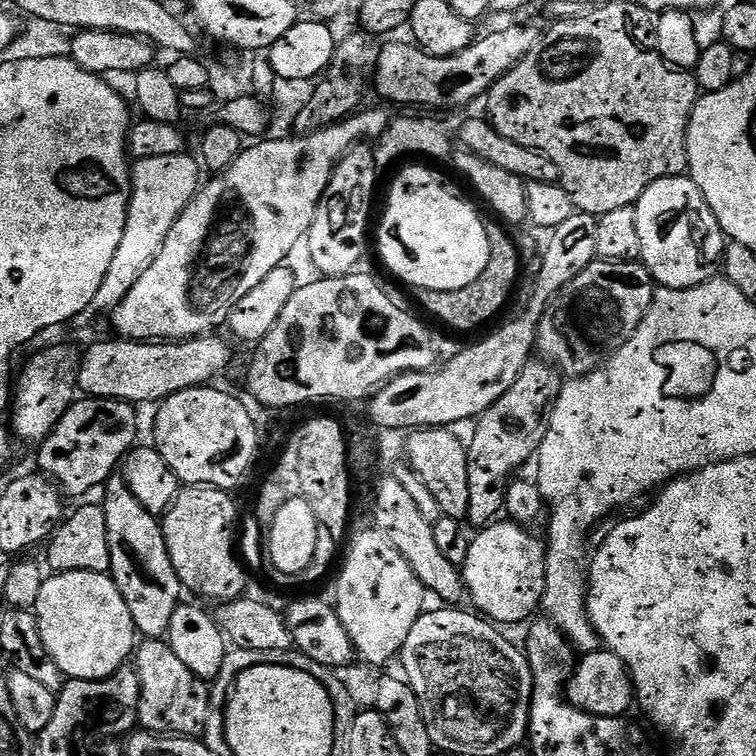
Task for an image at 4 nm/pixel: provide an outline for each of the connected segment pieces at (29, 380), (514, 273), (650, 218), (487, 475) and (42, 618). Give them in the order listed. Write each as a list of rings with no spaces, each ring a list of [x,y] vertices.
[[[56,344],[53,348],[44,348],[20,372],[20,381],[15,381],[14,395],[10,400],[10,417],[12,416],[11,431],[15,439],[29,440],[33,446],[39,445],[54,430],[57,422],[64,417],[66,410],[78,396],[78,369],[82,359],[81,349],[71,348],[68,344]]]
[[[485,223],[484,229],[490,238],[490,262],[482,270],[479,278],[462,290],[426,290],[419,289],[420,304],[436,320],[441,320],[448,328],[456,332],[472,332],[483,324],[488,324],[508,304],[512,291],[516,288],[516,279],[520,276],[520,252],[516,244],[503,232],[499,223]]]
[[[691,175],[667,176],[654,182],[638,197],[634,207],[638,218],[638,239],[642,241],[640,260],[659,287],[693,288],[717,275],[724,259],[726,237]]]
[[[533,358],[518,374],[514,386],[510,386],[510,390],[506,390],[506,394],[475,421],[472,441],[468,440],[466,444],[470,484],[466,520],[474,529],[487,527],[504,512],[504,494],[509,483],[519,473],[516,471],[539,452],[548,429],[549,415],[561,391],[560,369],[540,358]]]
[[[58,572],[49,575],[34,609],[42,642],[68,680],[104,680],[129,663],[138,644],[126,598],[111,575],[103,572]]]

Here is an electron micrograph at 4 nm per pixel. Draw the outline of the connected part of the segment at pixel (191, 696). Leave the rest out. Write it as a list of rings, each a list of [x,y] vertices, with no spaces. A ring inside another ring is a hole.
[[[148,638],[135,649],[134,667],[141,684],[138,724],[145,732],[169,736],[203,737],[209,716],[209,685],[199,680],[174,654],[167,639]]]

